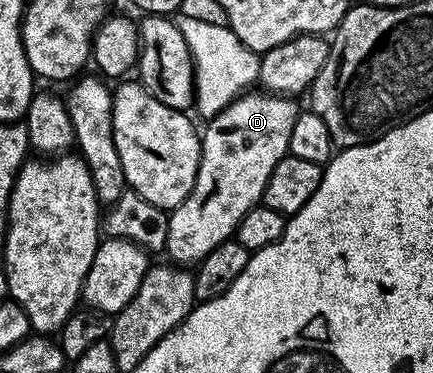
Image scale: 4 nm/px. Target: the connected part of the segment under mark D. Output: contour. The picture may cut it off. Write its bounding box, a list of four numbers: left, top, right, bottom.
[165,92,300,264]

